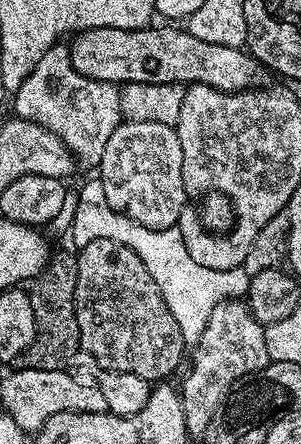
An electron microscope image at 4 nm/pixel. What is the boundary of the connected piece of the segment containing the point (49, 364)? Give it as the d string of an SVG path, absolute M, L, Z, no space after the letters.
M55 253L41 274L33 279L28 293L32 300L32 312L36 312L36 336L30 347L22 353L21 365L27 370L60 370L69 367L74 353L79 353L80 343L76 328L76 268L78 259L73 253Z

